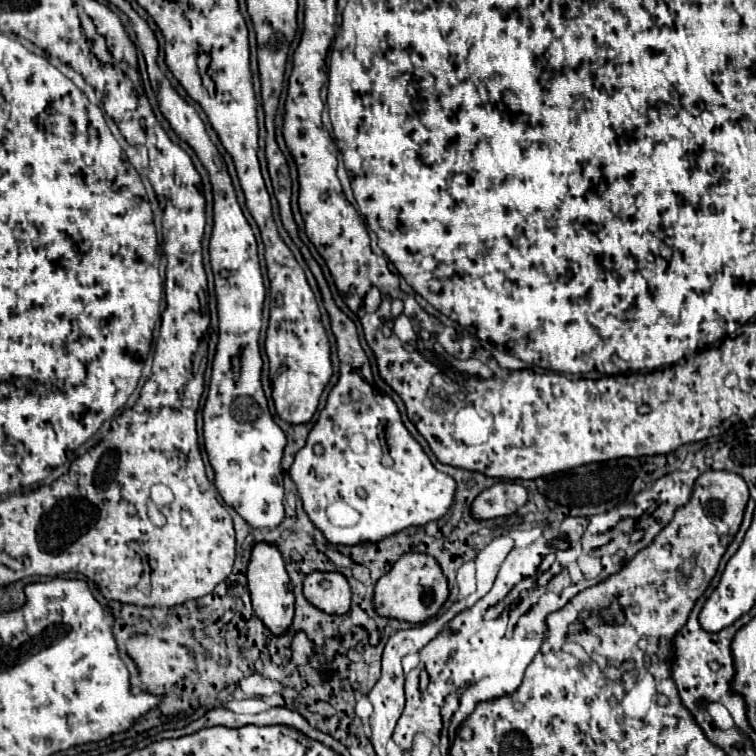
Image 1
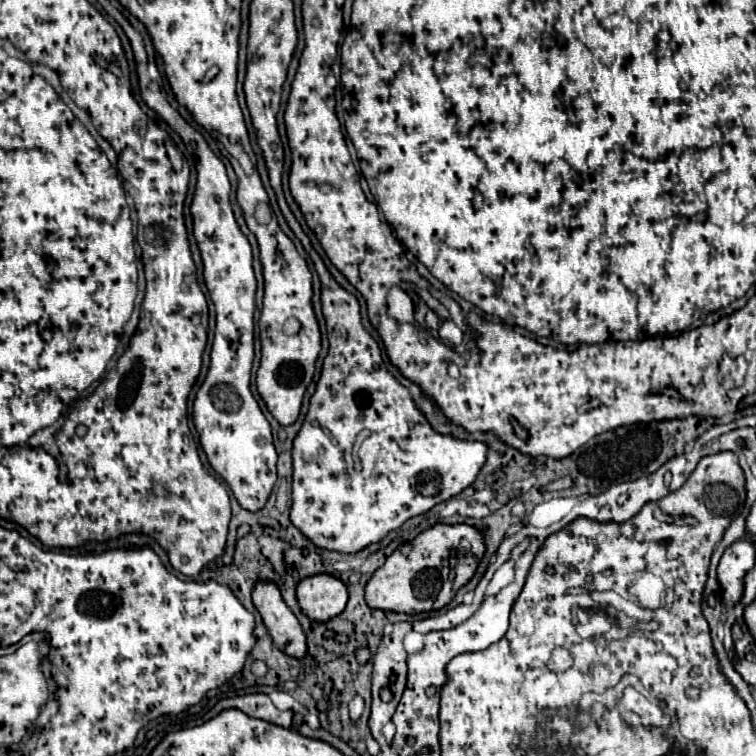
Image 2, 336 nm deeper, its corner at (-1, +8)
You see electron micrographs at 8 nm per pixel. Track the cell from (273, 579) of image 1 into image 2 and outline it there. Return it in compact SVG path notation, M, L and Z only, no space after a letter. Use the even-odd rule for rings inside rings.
M259 582L253 590L253 604L259 610L275 648L287 656L303 658L307 654L305 632L295 614L283 602L279 588L271 582Z

